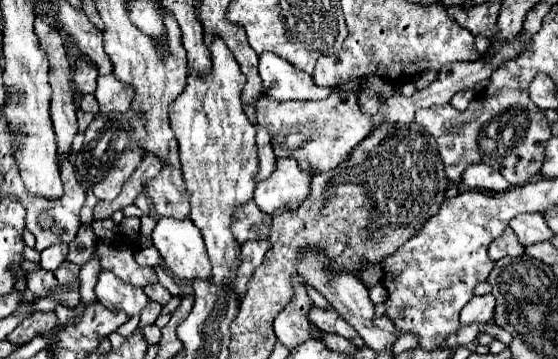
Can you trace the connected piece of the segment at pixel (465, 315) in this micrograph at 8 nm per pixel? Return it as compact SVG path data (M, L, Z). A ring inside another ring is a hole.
M492 294L474 296L474 298L464 306L464 310L462 310L462 314L460 314L460 324L470 326L470 324L474 324L474 322L484 324L484 322L492 320L494 306L496 306L496 300L494 300Z

